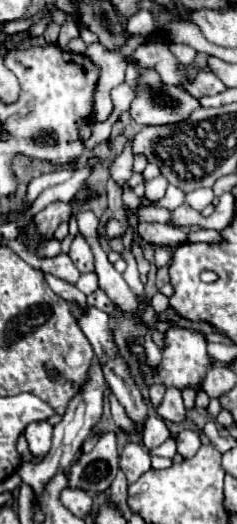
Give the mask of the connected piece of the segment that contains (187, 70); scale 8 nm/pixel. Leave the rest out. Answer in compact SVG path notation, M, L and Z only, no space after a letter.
M151 42L151 44L143 44L139 46L133 56L131 56L137 64L133 66L127 66L127 76L125 76L125 82L131 86L131 80L133 80L133 74L137 70L143 70L143 68L155 68L163 82L165 84L179 84L183 86L185 82L191 82L195 80L195 76L199 72L211 72L207 60L209 60L209 54L203 54L203 52L197 52L197 56L189 62L189 64L183 64L177 60L177 56L169 50L169 44L167 42Z

